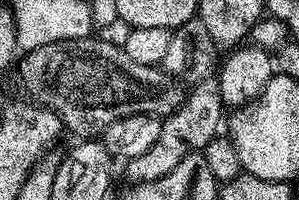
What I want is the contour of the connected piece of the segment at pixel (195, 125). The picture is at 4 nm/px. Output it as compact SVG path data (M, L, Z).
M212 79L200 83L193 93L191 90L185 96L184 102L173 113L163 118L162 135L158 137L158 143L150 147L146 155L138 155L127 162L129 182L143 183L162 179L162 175L174 171L174 167L182 163L186 154L204 150L206 143L210 143L210 139L214 139L221 132L222 122L225 120L224 112L226 106L220 98L219 84Z

